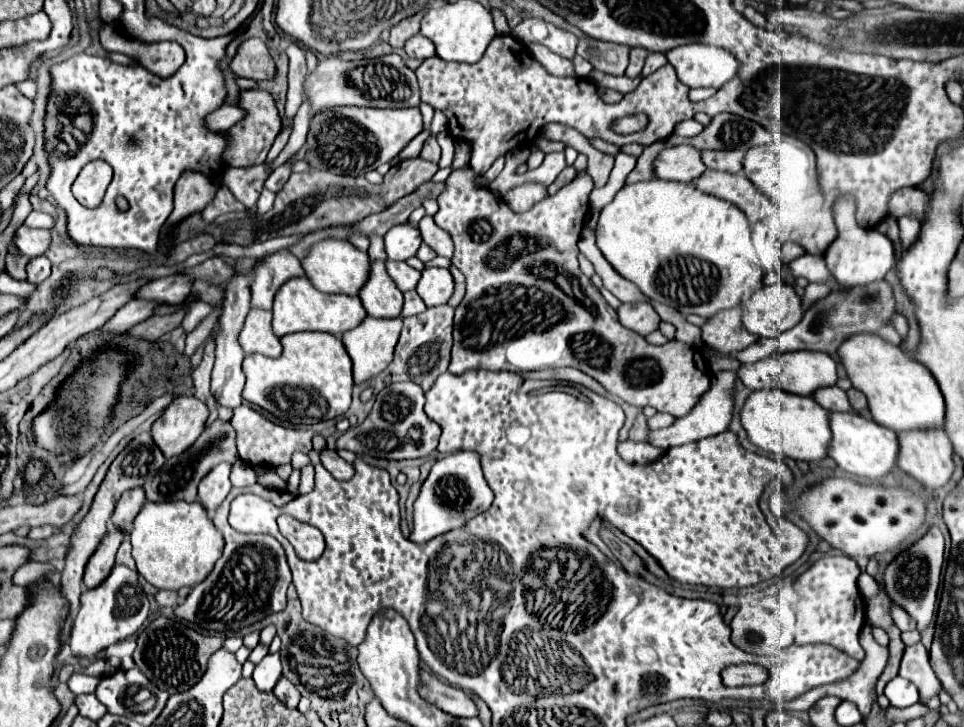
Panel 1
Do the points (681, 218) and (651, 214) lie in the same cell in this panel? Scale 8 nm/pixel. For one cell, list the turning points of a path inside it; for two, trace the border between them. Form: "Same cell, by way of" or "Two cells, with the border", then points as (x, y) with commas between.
Same cell, by way of (666, 210)

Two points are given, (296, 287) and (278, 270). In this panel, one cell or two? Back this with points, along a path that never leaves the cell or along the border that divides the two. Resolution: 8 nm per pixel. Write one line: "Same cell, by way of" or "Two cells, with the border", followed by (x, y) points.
Two cells, with the border (272, 311), (272, 303), (275, 294), (277, 293), (277, 290), (279, 290), (279, 288), (283, 284), (285, 284), (287, 280), (305, 275)

